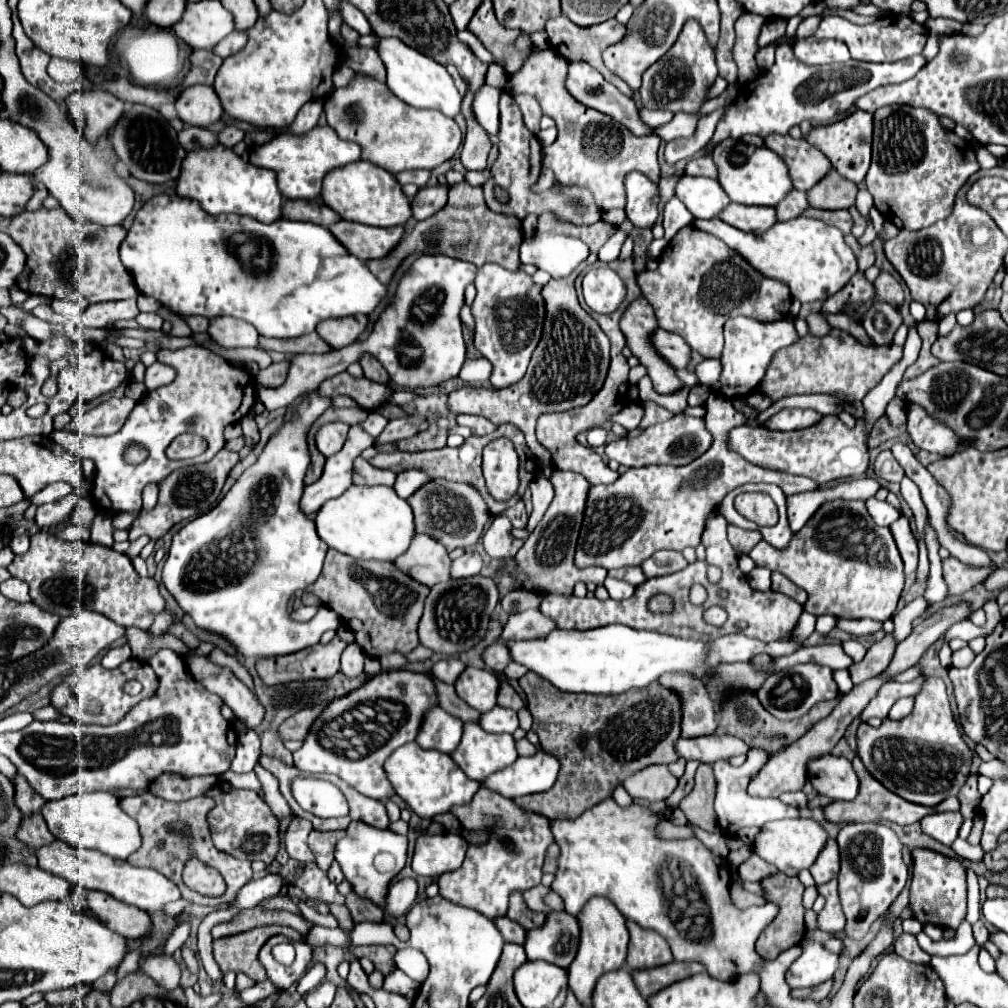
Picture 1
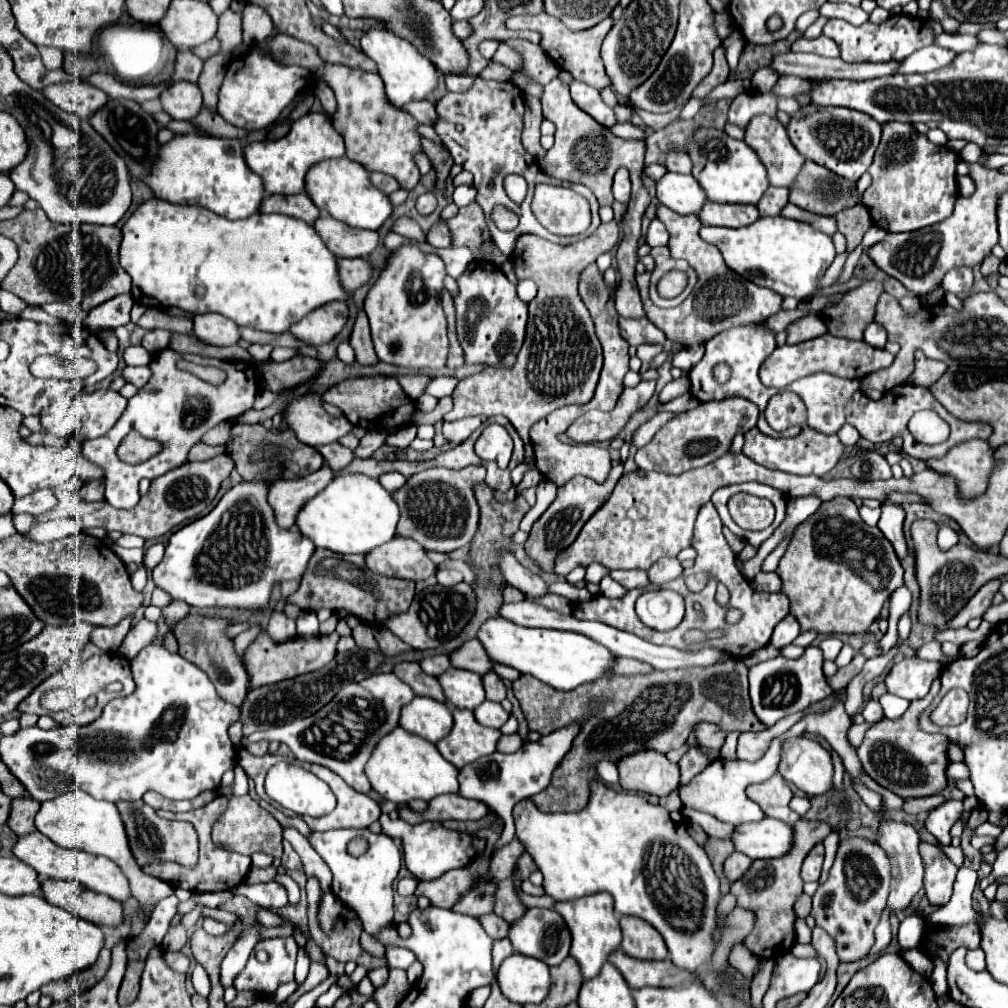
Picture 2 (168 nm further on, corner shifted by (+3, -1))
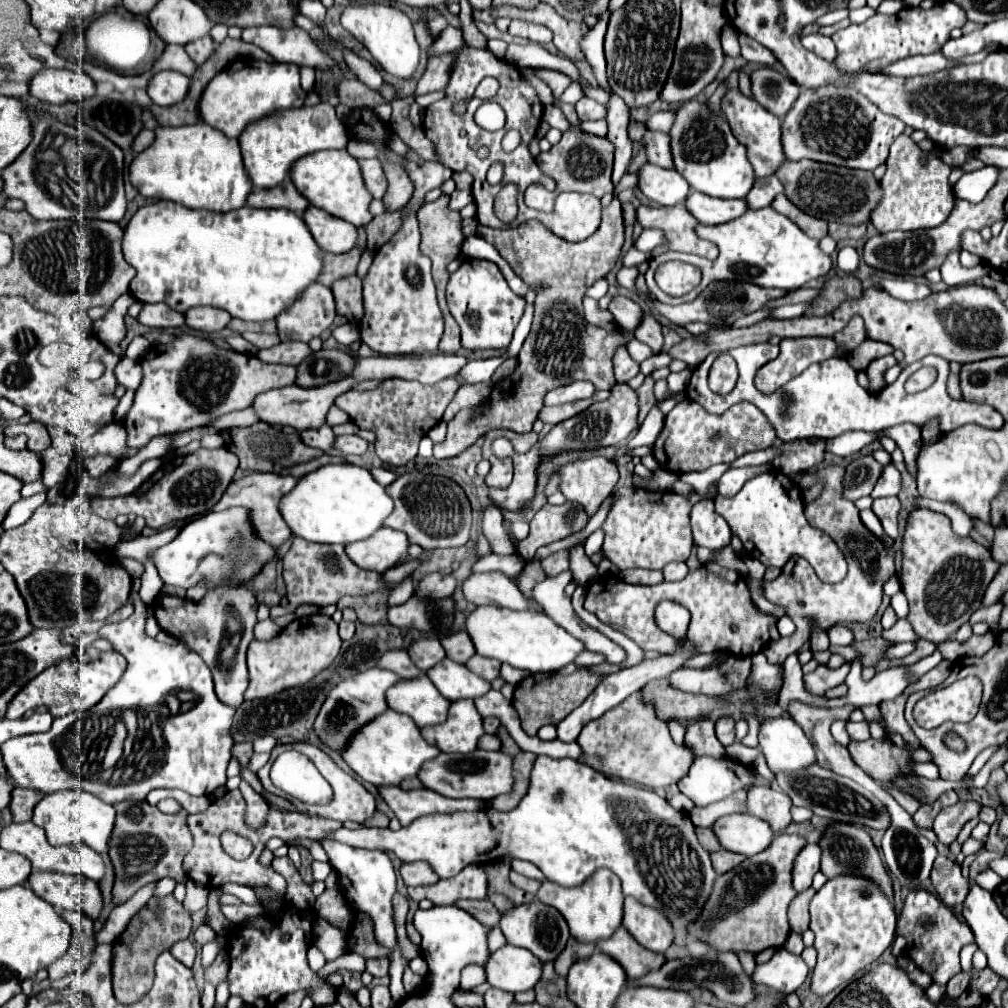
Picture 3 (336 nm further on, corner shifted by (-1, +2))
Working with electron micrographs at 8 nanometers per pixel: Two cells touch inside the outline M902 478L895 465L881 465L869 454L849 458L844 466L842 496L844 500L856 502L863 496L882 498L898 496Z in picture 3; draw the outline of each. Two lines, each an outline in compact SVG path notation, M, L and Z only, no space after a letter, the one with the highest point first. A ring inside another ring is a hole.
M858 454L849 458L842 478L844 500L856 502L863 496L869 496L879 480L882 468L883 466L869 454Z
M890 463L883 465L879 480L871 491L871 498L882 498L890 496L898 496L902 486L902 478L895 465Z

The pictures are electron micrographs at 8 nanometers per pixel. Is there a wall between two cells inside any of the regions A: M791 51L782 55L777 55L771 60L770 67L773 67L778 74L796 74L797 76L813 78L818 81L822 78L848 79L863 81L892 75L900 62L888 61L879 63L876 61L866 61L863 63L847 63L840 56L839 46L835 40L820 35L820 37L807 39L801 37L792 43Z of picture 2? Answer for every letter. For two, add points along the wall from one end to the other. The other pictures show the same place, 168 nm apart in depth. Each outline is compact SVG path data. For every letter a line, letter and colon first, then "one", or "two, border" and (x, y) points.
A: two, border (791, 51), (813, 52), (827, 57), (839, 56)

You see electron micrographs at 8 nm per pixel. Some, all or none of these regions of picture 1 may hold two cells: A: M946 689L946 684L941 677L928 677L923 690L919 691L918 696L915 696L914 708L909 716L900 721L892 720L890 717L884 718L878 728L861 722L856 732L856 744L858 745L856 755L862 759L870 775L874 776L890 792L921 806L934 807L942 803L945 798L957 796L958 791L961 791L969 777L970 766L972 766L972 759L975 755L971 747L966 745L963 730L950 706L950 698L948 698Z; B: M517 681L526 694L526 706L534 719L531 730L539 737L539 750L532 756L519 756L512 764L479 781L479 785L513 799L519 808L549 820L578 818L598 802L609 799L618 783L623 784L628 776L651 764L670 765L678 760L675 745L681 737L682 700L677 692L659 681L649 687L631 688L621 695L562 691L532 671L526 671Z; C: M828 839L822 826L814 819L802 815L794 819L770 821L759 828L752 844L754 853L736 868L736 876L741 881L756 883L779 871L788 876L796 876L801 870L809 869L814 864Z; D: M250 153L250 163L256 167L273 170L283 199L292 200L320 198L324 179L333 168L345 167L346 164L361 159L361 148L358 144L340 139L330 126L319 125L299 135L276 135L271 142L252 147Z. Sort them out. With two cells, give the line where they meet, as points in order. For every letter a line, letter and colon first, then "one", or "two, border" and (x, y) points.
A: one
B: two, border (539, 747), (548, 751), (560, 765), (555, 781), (544, 791), (524, 794), (513, 799)
C: two, border (754, 853), (769, 861), (778, 871)
D: one

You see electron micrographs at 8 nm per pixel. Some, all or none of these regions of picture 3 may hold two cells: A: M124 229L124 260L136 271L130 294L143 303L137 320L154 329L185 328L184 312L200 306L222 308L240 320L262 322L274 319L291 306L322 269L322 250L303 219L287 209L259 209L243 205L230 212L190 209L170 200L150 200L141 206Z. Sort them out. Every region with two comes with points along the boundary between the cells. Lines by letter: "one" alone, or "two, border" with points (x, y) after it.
A: two, border (143, 303), (164, 301), (173, 309), (183, 314)

